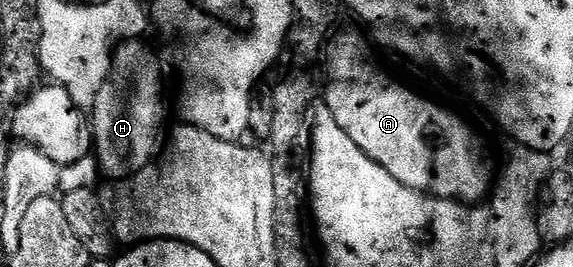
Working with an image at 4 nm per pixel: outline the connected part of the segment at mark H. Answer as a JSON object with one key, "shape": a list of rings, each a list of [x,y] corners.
{"shape":[[[129,41],[116,48],[110,81],[102,85],[96,102],[90,108],[90,130],[94,140],[94,158],[100,166],[101,176],[109,175],[112,181],[130,179],[145,171],[161,154],[166,143],[164,75],[160,72],[155,53],[144,41]]]}

